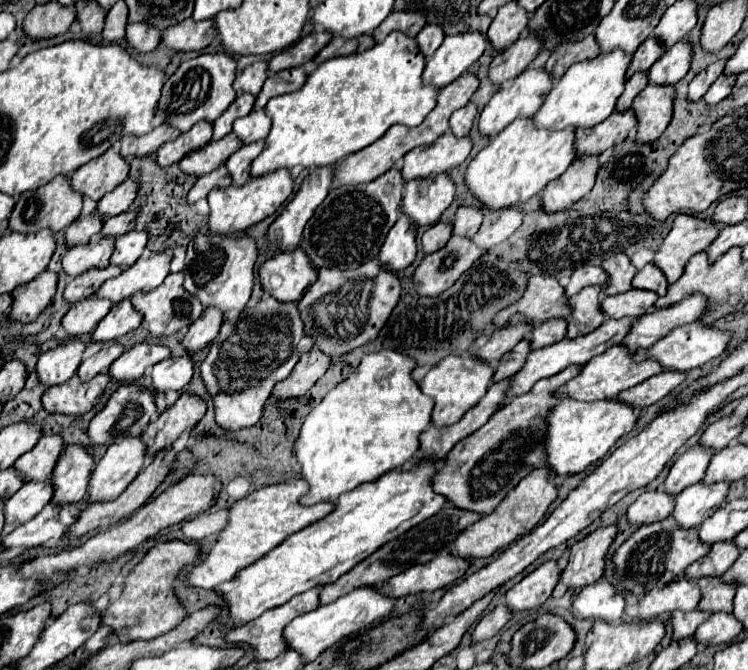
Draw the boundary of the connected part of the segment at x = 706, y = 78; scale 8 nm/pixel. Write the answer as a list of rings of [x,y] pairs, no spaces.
[[[719,59],[711,65],[707,65],[707,69],[703,69],[691,83],[689,83],[689,99],[697,101],[703,97],[703,93],[707,93],[707,89],[713,85],[713,81],[723,73],[727,59]]]

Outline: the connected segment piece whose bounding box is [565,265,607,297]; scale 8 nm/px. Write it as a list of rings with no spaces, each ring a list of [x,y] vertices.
[[[583,265],[579,269],[575,269],[575,273],[569,279],[569,285],[565,287],[565,297],[571,297],[575,293],[579,293],[583,287],[589,285],[605,285],[607,283],[607,273],[601,267],[591,267],[591,265]]]

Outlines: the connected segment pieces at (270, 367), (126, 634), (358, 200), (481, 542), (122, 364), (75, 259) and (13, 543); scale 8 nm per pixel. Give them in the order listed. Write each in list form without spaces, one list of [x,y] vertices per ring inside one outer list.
[[[265,295],[255,307],[245,307],[237,319],[223,321],[219,337],[201,363],[201,377],[213,397],[217,423],[227,431],[239,431],[259,421],[273,387],[299,361],[297,343],[303,337],[303,321],[297,303],[281,303]]]
[[[183,541],[157,543],[125,577],[119,599],[109,603],[103,611],[99,611],[101,625],[111,627],[111,633],[115,633],[115,637],[121,643],[131,643],[137,639],[155,639],[175,629],[185,619],[185,611],[177,601],[177,597],[173,595],[171,585],[181,567],[195,561],[197,555],[199,549],[195,543],[183,543]]]
[[[401,163],[365,185],[343,185],[333,189],[325,201],[317,207],[313,217],[305,225],[303,249],[311,263],[321,267],[357,269],[363,263],[377,257],[389,229],[399,219],[399,203],[403,191],[403,177],[399,173]]]
[[[535,469],[515,489],[507,493],[507,497],[495,507],[493,513],[481,517],[473,525],[469,525],[463,533],[459,533],[459,539],[455,539],[451,545],[447,545],[451,555],[463,557],[463,559],[481,559],[493,555],[497,549],[511,545],[517,537],[529,533],[545,515],[547,507],[557,499],[557,489],[549,481],[551,475],[547,475],[547,469]]]
[[[139,343],[125,351],[119,359],[113,361],[111,377],[113,381],[137,381],[151,365],[171,357],[171,349],[155,343]]]
[[[93,237],[87,245],[71,247],[63,257],[63,269],[69,277],[77,277],[79,273],[91,269],[91,267],[107,267],[109,257],[113,253],[115,237]]]
[[[85,503],[71,505],[47,505],[37,517],[23,523],[9,535],[3,535],[1,541],[7,549],[25,547],[33,549],[43,545],[49,539],[61,539],[69,527],[77,521],[79,513],[85,509]]]

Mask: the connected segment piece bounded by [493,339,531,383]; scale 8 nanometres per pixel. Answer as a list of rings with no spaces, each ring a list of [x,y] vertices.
[[[521,339],[521,341],[519,341],[509,353],[505,353],[505,355],[501,357],[501,361],[497,363],[495,373],[493,373],[493,383],[495,383],[495,381],[503,381],[503,379],[511,377],[513,373],[517,373],[517,371],[523,367],[523,363],[525,363],[525,359],[527,359],[529,353],[531,353],[529,341],[527,341],[527,339]]]

